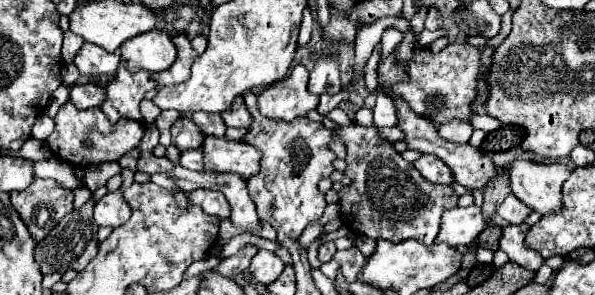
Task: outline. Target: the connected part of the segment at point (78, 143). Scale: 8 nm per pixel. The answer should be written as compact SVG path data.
M65 102L55 116L55 130L45 142L51 148L51 152L61 160L67 160L75 166L89 166L119 160L123 154L139 146L143 134L145 134L143 122L121 118L117 124L111 124L109 118L97 106L79 110L71 102Z

